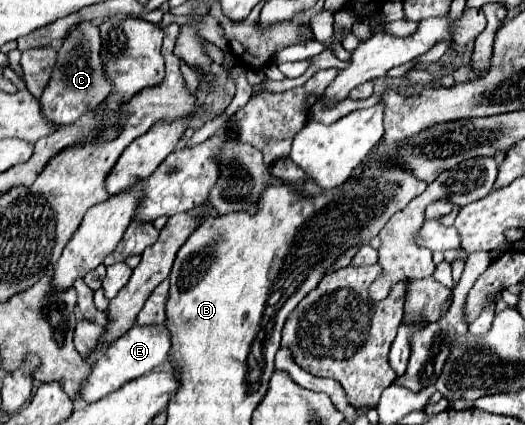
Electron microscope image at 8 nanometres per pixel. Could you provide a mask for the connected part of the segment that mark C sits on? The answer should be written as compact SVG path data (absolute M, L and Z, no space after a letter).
M81 22L77 24L77 30L67 34L59 48L59 58L53 70L53 80L49 82L49 88L45 88L39 104L41 104L41 114L49 124L63 126L95 104L99 104L107 92L109 92L109 80L105 80L103 64L101 64L101 40L99 40L99 28L93 22Z

